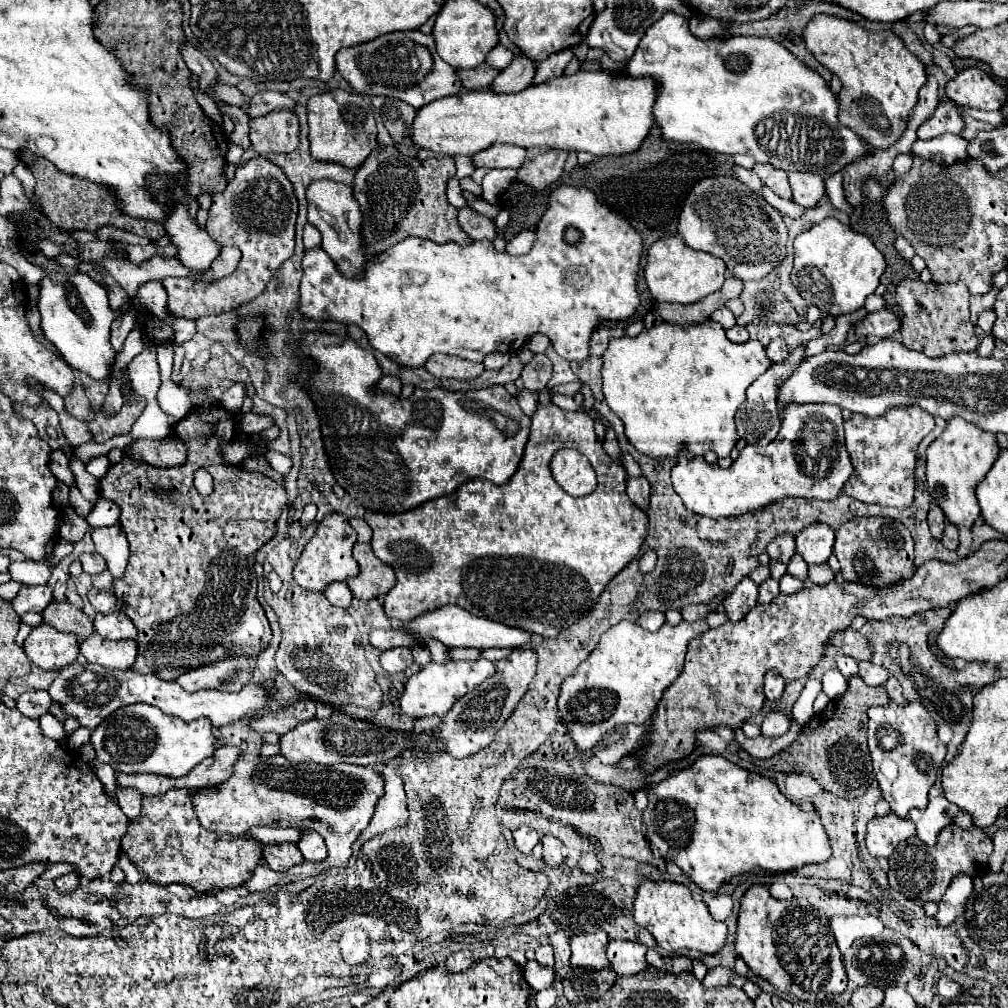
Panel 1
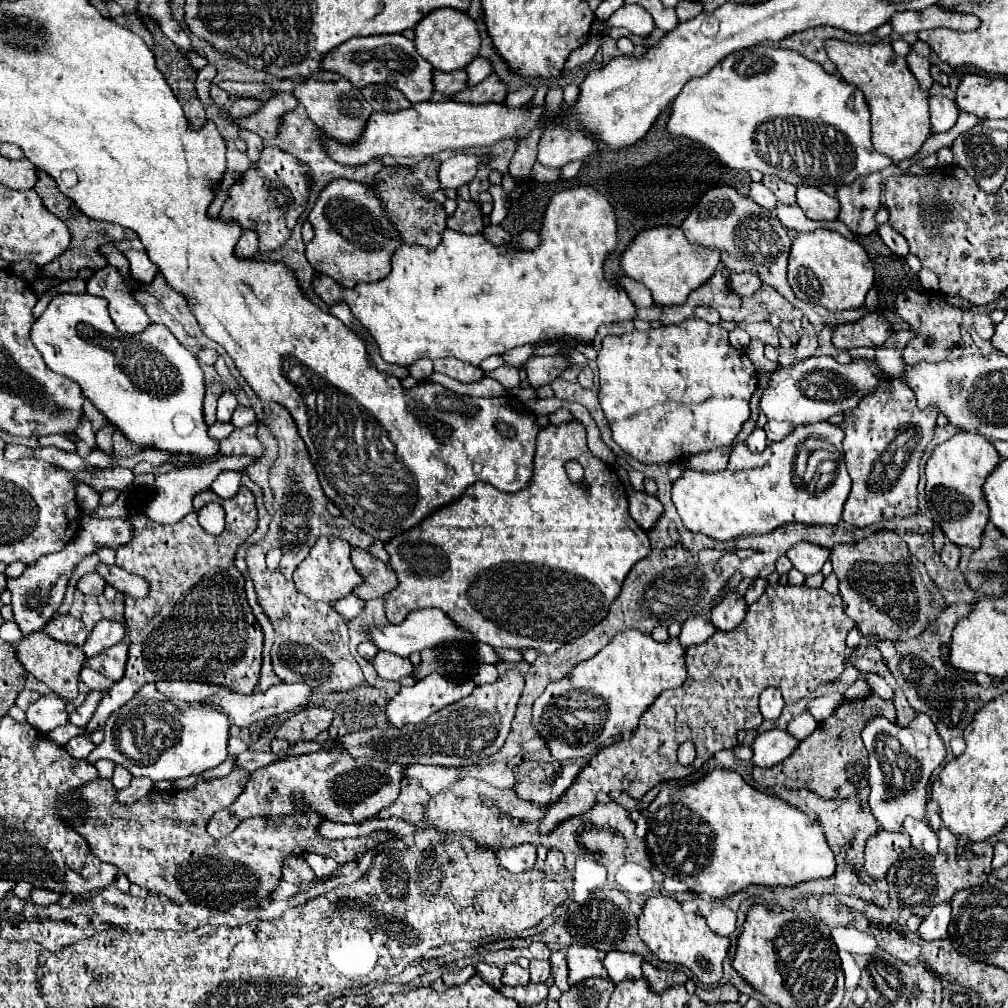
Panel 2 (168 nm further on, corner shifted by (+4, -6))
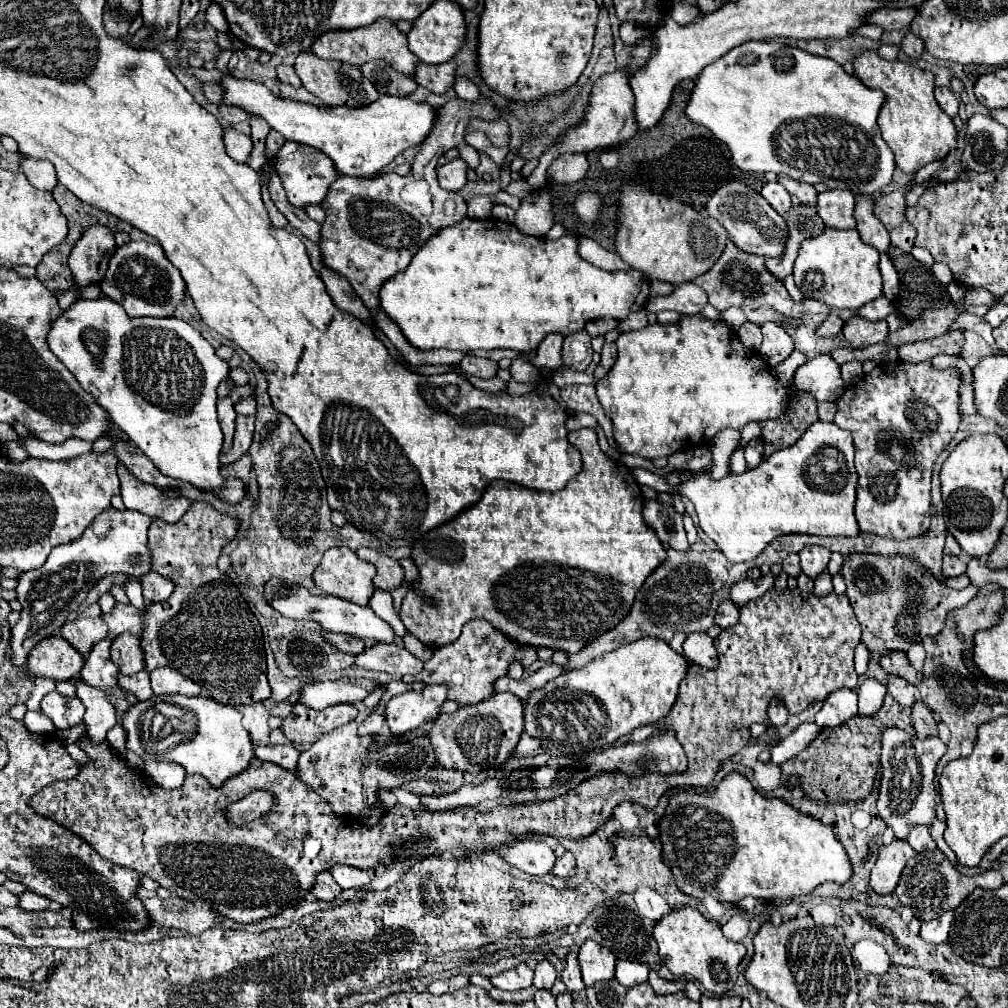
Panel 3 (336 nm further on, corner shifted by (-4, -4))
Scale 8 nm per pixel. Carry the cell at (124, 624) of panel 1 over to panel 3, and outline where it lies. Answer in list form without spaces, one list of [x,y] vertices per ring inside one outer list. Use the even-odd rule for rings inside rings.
[[[111,637],[103,639],[101,643],[93,645],[91,653],[85,659],[81,677],[99,689],[113,689],[117,687],[117,667],[109,659],[109,647],[111,647]]]

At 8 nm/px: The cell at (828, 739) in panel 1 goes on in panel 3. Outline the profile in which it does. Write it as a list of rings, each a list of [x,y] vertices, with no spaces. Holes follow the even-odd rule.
[[[889,693],[885,695],[885,703],[881,705],[881,709],[875,715],[855,715],[851,717],[845,725],[841,727],[825,727],[821,729],[821,733],[817,735],[817,739],[811,741],[811,745],[807,749],[803,749],[797,757],[785,761],[781,765],[781,785],[787,787],[791,777],[799,777],[801,783],[801,791],[805,795],[809,795],[811,799],[815,799],[815,793],[831,793],[829,797],[845,797],[851,801],[859,801],[859,789],[861,785],[871,785],[875,781],[877,775],[877,765],[879,765],[879,751],[881,751],[881,731],[885,731],[887,727],[899,727],[903,731],[907,731],[909,735],[913,735],[913,727],[911,727],[911,719],[909,719],[911,709],[909,707],[901,707]]]

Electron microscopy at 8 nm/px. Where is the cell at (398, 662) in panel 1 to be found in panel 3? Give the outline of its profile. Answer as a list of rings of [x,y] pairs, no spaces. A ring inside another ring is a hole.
[[[373,643],[365,649],[365,653],[357,655],[357,665],[373,671],[385,671],[391,675],[417,675],[423,663],[413,657],[403,645],[387,645],[387,643]]]

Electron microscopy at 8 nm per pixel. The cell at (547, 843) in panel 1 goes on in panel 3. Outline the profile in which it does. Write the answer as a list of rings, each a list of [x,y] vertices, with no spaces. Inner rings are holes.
[[[565,851],[561,857],[557,857],[557,861],[555,861],[555,867],[553,867],[553,873],[557,875],[557,877],[569,877],[569,873],[575,869],[575,857],[569,853],[569,851]]]

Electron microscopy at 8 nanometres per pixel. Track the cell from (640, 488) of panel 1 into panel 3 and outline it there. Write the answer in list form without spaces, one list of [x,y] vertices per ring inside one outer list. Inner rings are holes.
[[[645,501],[643,519],[657,533],[657,537],[665,541],[663,545],[675,547],[677,551],[685,551],[689,547],[681,515],[671,505],[663,505],[659,501]]]

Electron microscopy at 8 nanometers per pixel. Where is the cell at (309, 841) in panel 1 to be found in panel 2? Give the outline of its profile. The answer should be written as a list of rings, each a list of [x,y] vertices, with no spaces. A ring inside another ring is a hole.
[[[315,853],[305,855],[305,861],[309,863],[309,867],[315,871],[315,875],[317,875],[319,879],[329,879],[329,877],[333,877],[333,873],[335,873],[337,867],[339,867],[337,861],[329,859],[329,857],[323,857],[323,855],[315,855]]]

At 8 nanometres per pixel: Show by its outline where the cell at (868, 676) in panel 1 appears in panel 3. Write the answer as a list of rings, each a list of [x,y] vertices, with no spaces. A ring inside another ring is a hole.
[[[889,675],[889,679],[887,679],[887,691],[903,707],[911,707],[915,703],[915,699],[917,699],[917,689],[911,683],[907,683],[905,679],[897,677],[897,675]]]

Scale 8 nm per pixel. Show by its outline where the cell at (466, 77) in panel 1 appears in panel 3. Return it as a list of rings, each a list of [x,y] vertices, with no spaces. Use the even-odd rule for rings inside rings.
[[[455,61],[443,65],[421,63],[421,67],[417,67],[415,71],[415,81],[435,95],[445,95],[447,89],[451,89],[455,83],[455,67]]]

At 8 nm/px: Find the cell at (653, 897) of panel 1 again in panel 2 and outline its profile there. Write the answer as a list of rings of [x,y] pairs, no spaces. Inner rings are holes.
[[[651,897],[643,907],[643,915],[639,917],[641,939],[649,945],[659,961],[675,963],[687,967],[703,985],[719,983],[723,977],[723,961],[729,953],[729,939],[715,935],[705,919],[697,913],[687,913],[681,909],[673,897]]]

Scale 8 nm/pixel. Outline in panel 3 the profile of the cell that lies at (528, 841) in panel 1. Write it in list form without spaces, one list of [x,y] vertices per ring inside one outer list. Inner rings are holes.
[[[519,839],[511,843],[503,843],[493,851],[501,859],[505,859],[511,867],[517,867],[529,875],[545,875],[553,869],[555,853],[545,843],[535,843],[529,839]]]

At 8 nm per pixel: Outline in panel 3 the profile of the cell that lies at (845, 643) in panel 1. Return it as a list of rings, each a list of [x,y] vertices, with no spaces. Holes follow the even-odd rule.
[[[887,651],[887,653],[883,653],[883,655],[879,657],[879,665],[881,665],[887,673],[899,675],[899,677],[907,679],[907,681],[913,683],[913,685],[917,685],[919,679],[921,679],[921,675],[909,665],[909,661],[907,661],[907,657],[905,657],[903,651]]]

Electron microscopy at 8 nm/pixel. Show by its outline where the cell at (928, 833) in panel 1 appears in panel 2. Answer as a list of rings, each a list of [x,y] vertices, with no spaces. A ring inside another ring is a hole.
[[[907,817],[903,821],[903,829],[911,837],[911,845],[915,849],[921,849],[921,851],[925,851],[929,855],[937,853],[937,835],[929,829],[925,819],[923,821],[915,821],[915,819]]]

